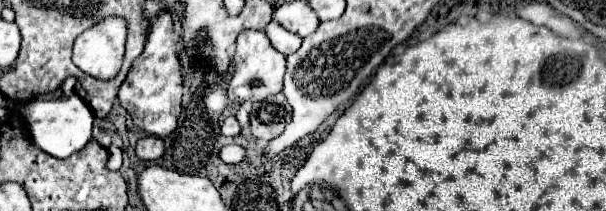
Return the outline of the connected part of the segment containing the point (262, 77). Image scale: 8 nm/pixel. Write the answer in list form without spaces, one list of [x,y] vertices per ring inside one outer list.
[[[245,30],[237,38],[237,50],[235,50],[235,72],[231,78],[231,84],[227,88],[229,100],[235,104],[241,104],[245,100],[265,100],[267,96],[279,94],[283,88],[283,74],[285,74],[285,56],[279,54],[271,42],[267,40],[263,30]]]

